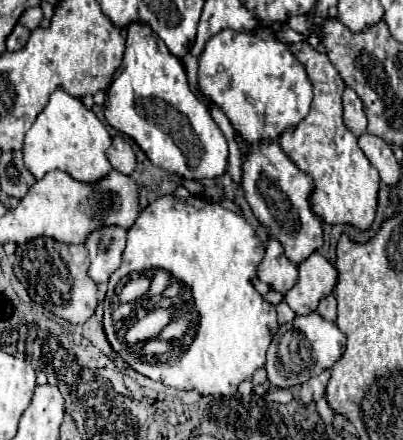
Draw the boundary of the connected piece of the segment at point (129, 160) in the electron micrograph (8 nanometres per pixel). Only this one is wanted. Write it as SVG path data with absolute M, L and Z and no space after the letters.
M121 135L113 137L113 145L107 149L107 159L113 165L113 169L117 169L125 175L131 175L137 165L137 157L135 157L131 143L125 141Z

